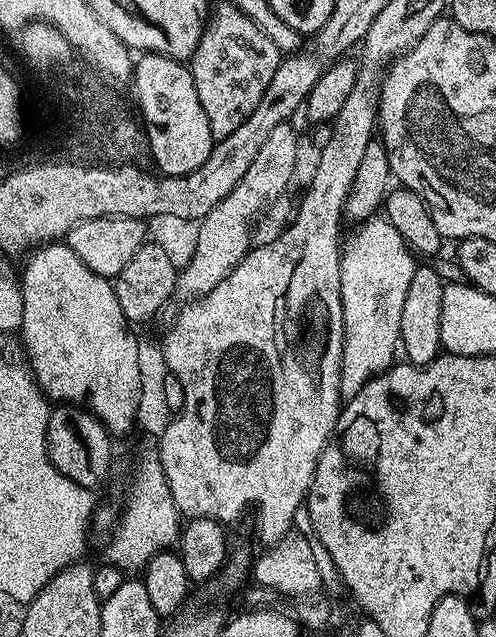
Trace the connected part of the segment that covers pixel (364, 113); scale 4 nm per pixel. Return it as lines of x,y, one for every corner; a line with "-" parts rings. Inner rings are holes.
362,43
358,54
358,70
354,89
350,89
350,97
342,101
342,109
338,109
336,118
330,124
332,132
328,135
328,140
324,143
324,148
320,151
320,160
316,163
316,172
312,175
312,180
308,183
308,192
304,195
304,200
300,203
300,212
296,215
296,220
281,233
277,239
272,239
269,243
253,246
242,257
242,261
235,267
227,277
218,281
210,293
201,295
199,299
194,299
183,304
184,308
176,315
176,320
172,323
172,328
164,335
164,363
168,366
167,370
178,381
182,381
182,393
184,394
184,408
175,412
174,417
168,423
168,428
160,435
160,444
158,450
160,453
160,465
162,473
162,483
168,486
166,491
167,498
172,500
173,505
180,511
181,516
188,519
217,519
218,522
225,525
231,525
247,507
256,506
256,531
260,534
261,544
271,545
277,543
284,535
293,530
292,522
296,519
296,514
301,514
308,497
308,488
312,486
313,479
317,478
318,471
316,466
322,463
322,456
325,454
330,440
336,431
336,422
340,419
342,410
342,398
340,399
340,381
342,381
341,363
343,361
344,345
344,323
343,323
343,303
340,300
340,253
342,237
340,237
340,223
344,213
344,202
354,185
354,177
358,173
358,165
362,165
362,153
366,153
366,145
374,142
374,132
378,127
378,108
380,106
380,84
384,82
386,68
391,64
388,57
388,51
372,51
372,43
-
288,277
306,277
306,281
314,281
312,285
318,287
323,296
323,304
328,308
330,316
328,343
319,352
320,364
316,371
311,371
300,359
292,359
290,343
280,343
274,337
274,327
272,327
272,311
274,311
274,299
284,291

